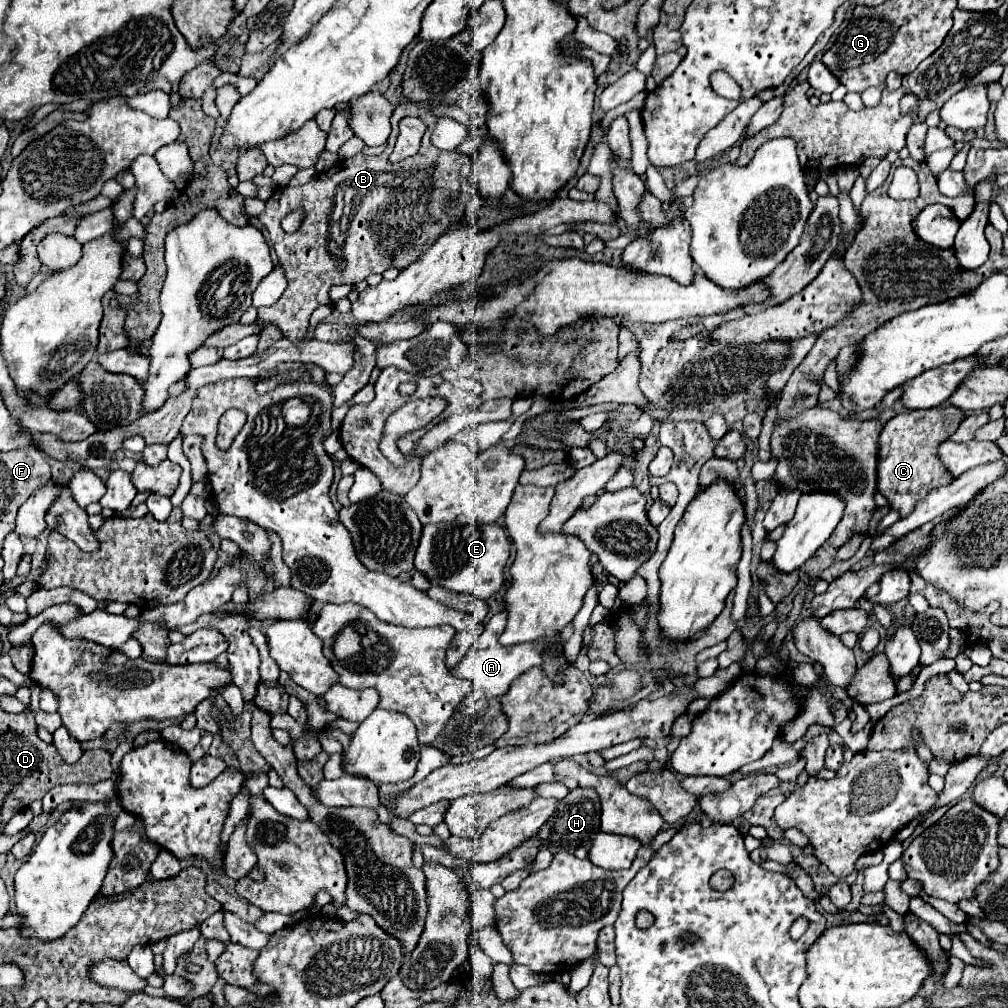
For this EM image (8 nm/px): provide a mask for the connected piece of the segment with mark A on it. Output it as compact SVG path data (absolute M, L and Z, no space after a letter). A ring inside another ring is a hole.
M498 612L496 616L490 618L490 622L486 624L482 636L476 640L476 644L470 648L470 652L466 654L464 660L460 660L460 664L456 664L454 668L450 668L450 674L456 678L468 678L472 684L472 688L480 694L484 694L484 698L496 698L502 696L504 692L508 692L512 680L516 680L520 674L524 674L526 670L540 666L542 664L542 644L518 644L518 646L500 646L498 638L506 628L506 612Z

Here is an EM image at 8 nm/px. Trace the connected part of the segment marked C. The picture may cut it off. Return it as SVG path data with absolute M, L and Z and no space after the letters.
M944 404L940 408L928 408L924 412L904 412L894 416L880 434L880 456L878 456L878 492L884 494L890 500L892 510L898 510L900 516L908 516L912 512L912 506L916 500L924 498L932 488L950 484L954 478L948 474L946 466L938 458L938 446L948 440L960 426L960 422L966 418L966 412L952 404Z

